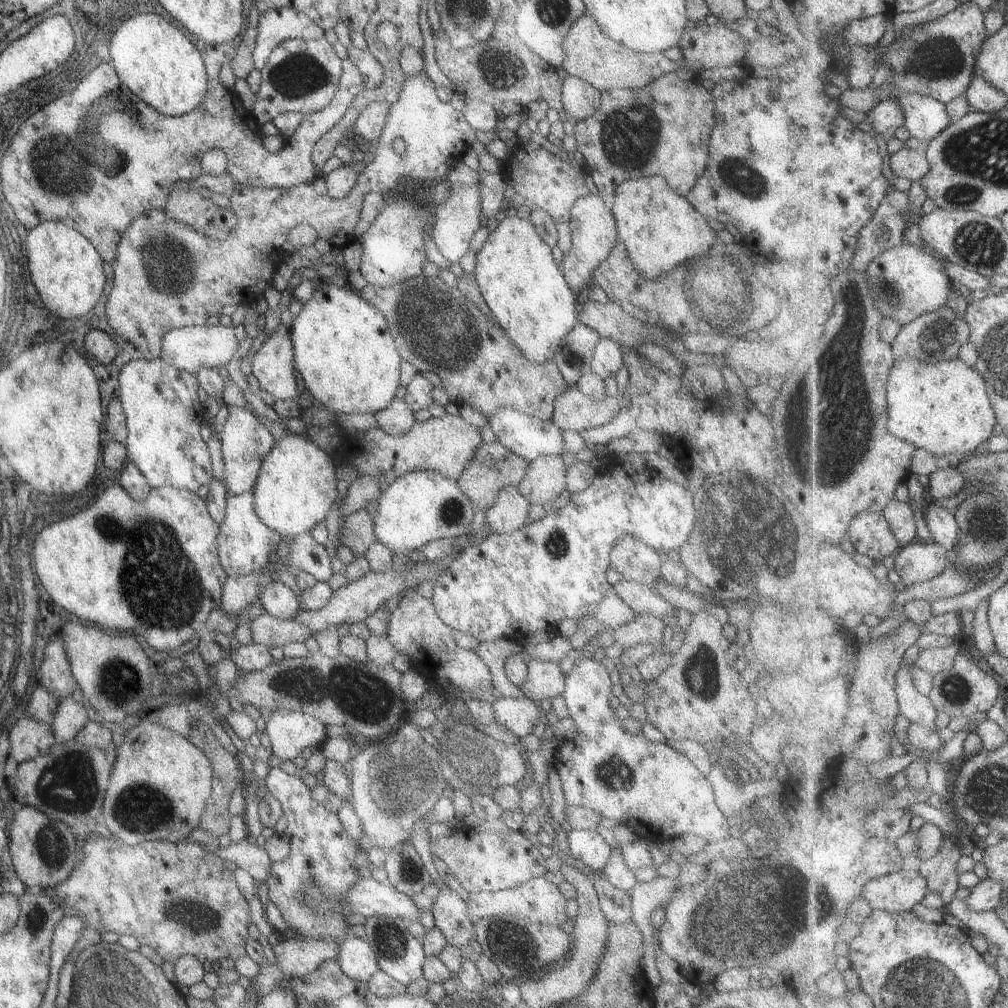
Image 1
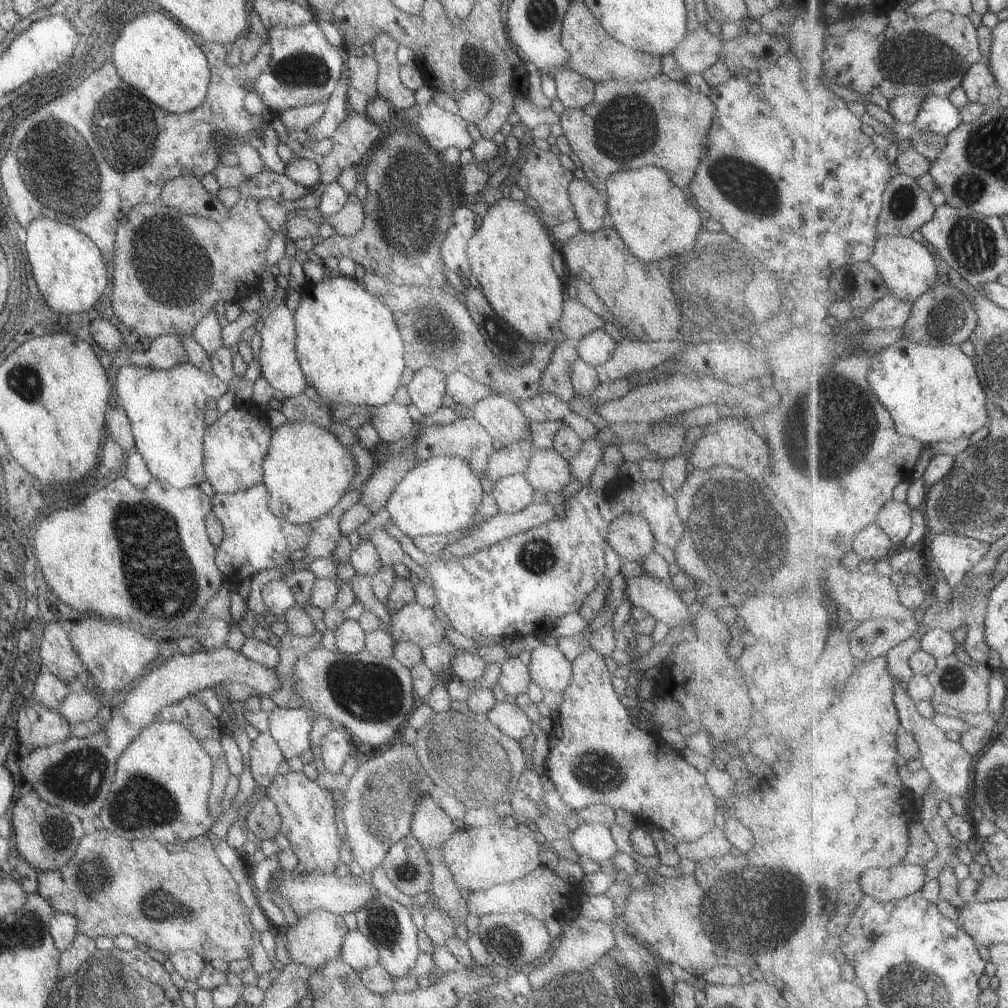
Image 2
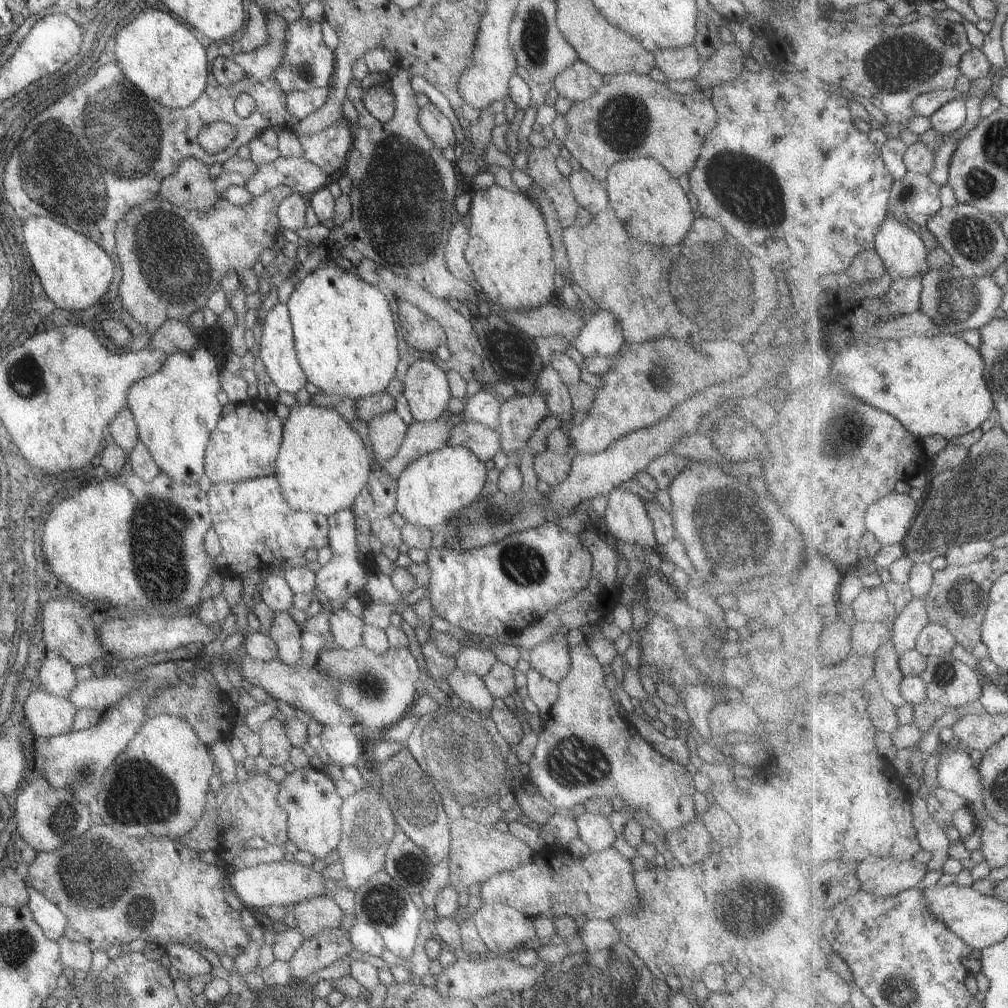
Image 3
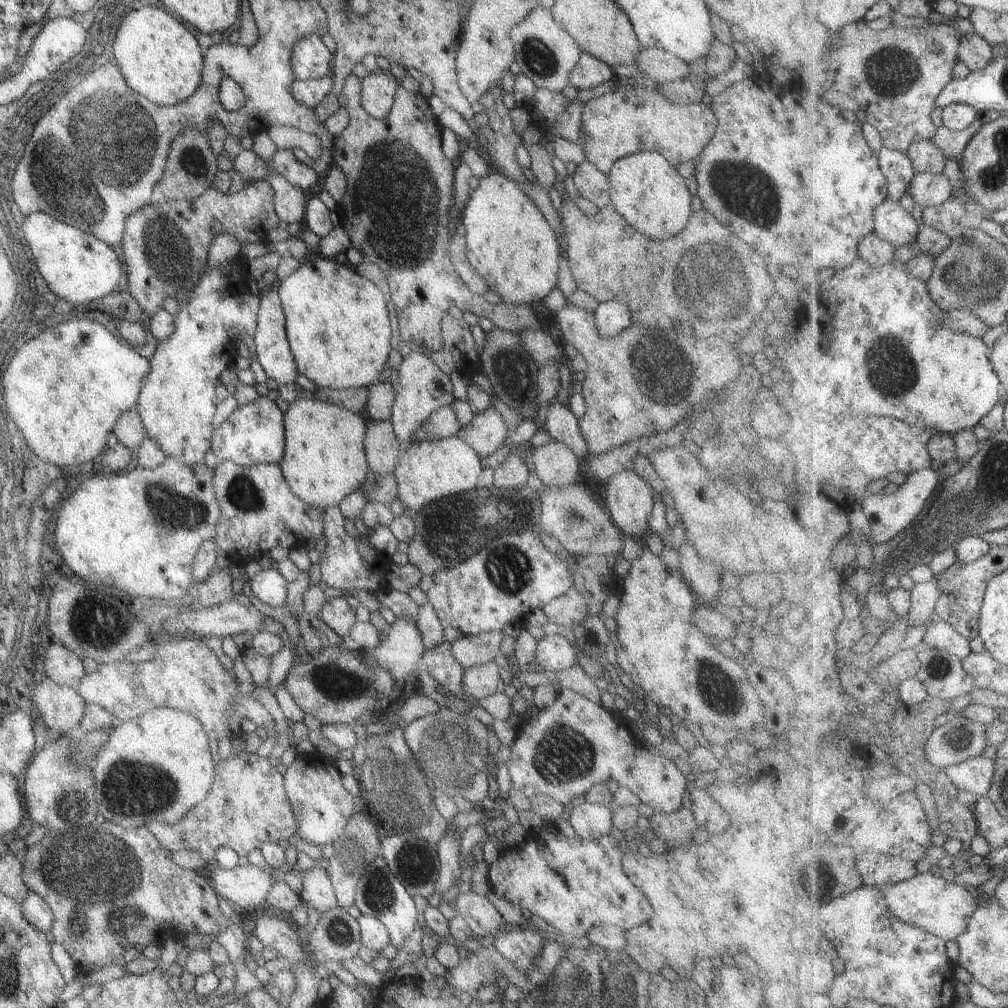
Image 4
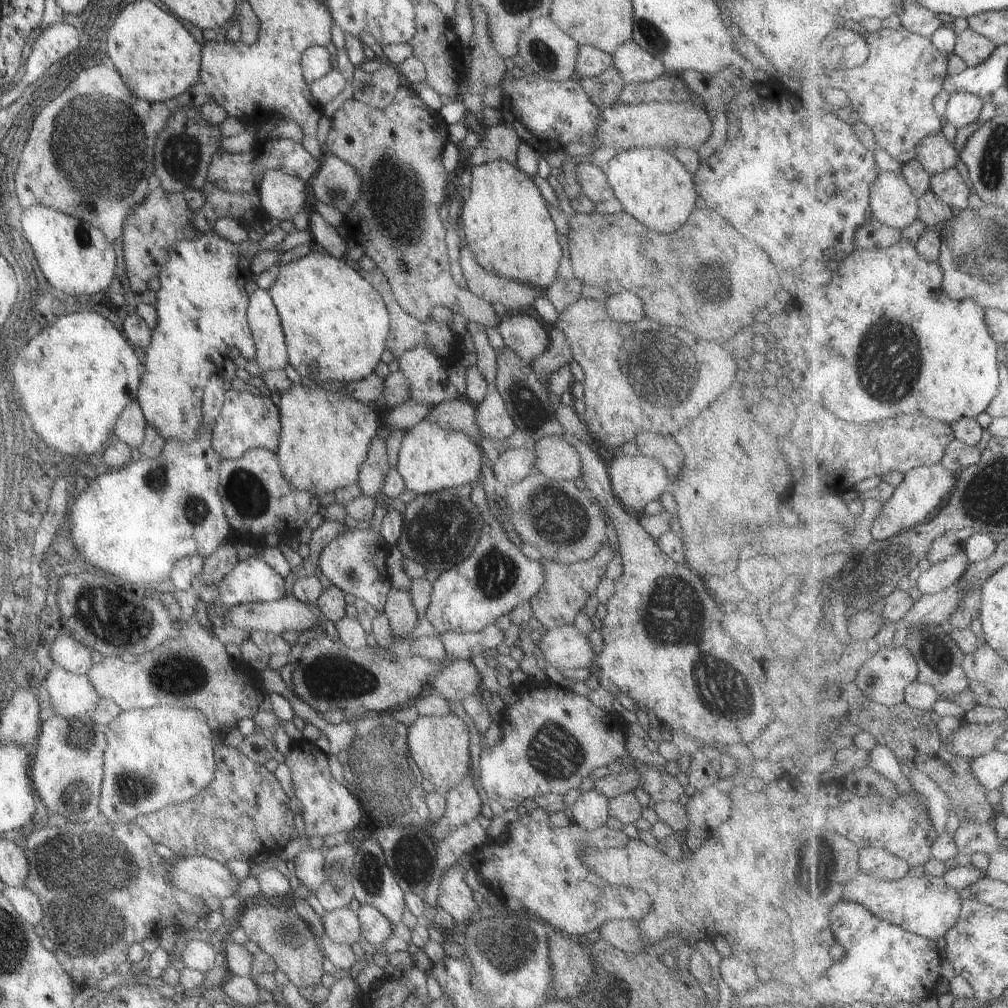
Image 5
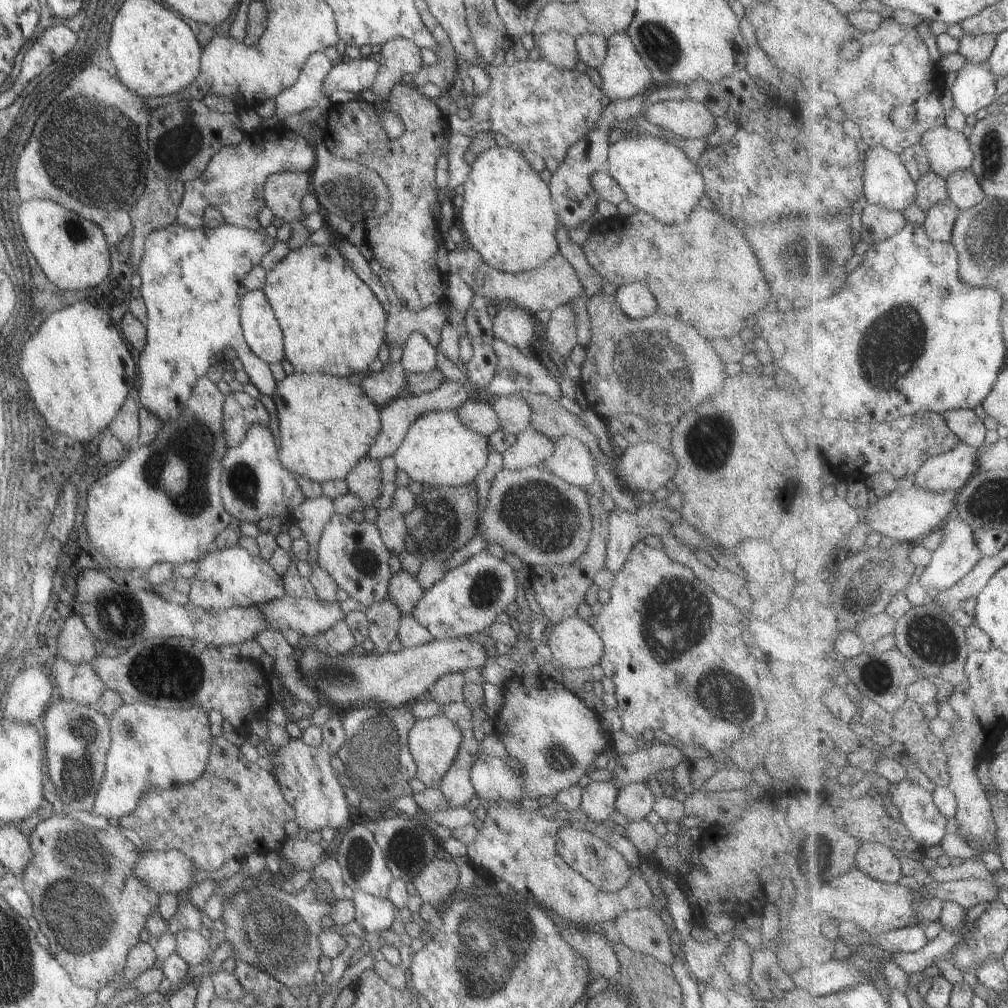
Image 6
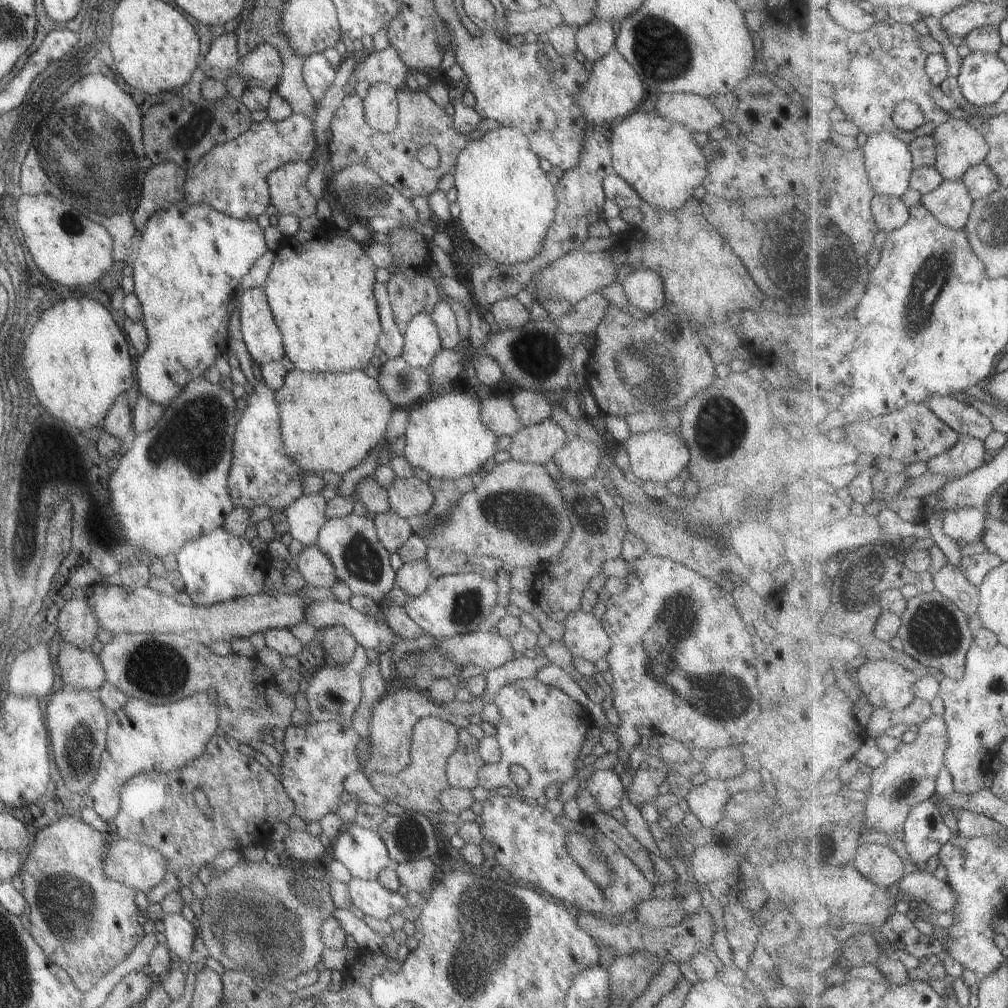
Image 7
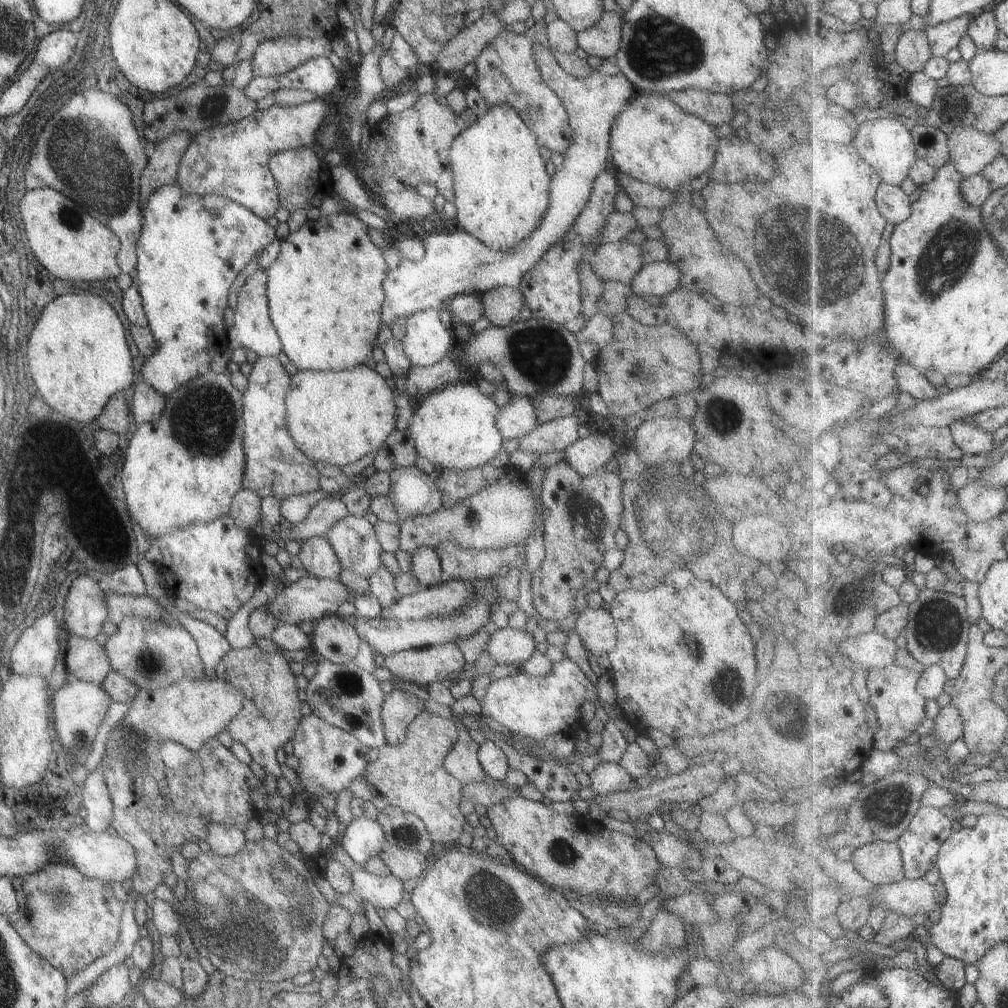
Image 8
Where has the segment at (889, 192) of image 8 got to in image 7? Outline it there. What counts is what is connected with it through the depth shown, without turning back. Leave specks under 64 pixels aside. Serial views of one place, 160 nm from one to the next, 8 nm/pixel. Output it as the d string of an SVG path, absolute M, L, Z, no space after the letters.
M887 195L873 197L872 213L879 230L887 233L905 226L911 218L910 208L902 198Z

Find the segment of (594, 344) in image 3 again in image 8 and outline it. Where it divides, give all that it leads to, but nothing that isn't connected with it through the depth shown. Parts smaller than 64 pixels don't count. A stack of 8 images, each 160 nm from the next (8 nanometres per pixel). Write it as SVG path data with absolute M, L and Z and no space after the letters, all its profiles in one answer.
M666 259L644 264L629 284L634 295L643 294L660 298L678 288L679 268Z

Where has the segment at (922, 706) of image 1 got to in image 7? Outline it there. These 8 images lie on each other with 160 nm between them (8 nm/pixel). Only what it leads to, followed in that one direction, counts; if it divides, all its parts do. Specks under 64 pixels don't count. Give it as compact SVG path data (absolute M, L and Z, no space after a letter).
M965 507L949 513L942 521L944 534L951 537L960 547L981 541L986 531L988 514L984 508Z

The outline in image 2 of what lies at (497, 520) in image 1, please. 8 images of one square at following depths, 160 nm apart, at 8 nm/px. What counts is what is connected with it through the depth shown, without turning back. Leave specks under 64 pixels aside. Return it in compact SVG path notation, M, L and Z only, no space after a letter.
M524 475L504 476L492 484L490 491L498 513L513 514L523 510L531 500L532 488Z

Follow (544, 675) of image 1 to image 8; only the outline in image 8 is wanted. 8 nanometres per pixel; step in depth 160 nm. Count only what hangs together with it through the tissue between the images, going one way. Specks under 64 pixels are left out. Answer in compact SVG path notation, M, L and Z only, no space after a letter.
M585 606L577 614L572 629L579 637L583 649L600 661L615 646L615 624L609 610L605 610L603 606L598 608Z

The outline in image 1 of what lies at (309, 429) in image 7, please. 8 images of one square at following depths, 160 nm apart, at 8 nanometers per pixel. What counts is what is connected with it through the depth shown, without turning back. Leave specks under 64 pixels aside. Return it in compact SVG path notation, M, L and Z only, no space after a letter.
M287 432L283 438L275 441L273 448L269 450L259 465L257 478L250 490L255 516L267 528L284 537L294 537L311 530L324 520L324 516L329 512L337 496L335 490L337 472L338 466L335 459L329 457L325 451L321 451L312 441L303 438L303 435Z

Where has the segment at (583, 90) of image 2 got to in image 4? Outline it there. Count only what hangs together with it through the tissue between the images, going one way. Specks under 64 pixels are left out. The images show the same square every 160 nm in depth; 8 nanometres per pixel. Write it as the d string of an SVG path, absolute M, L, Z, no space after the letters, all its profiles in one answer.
M582 53L568 74L567 88L570 93L586 88L589 90L610 79L613 79L610 67L590 54Z

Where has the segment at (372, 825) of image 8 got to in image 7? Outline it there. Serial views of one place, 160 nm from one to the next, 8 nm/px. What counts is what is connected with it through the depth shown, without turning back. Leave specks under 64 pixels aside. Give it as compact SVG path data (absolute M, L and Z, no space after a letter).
M350 822L334 838L329 851L353 878L376 880L380 870L391 868L386 846L375 832Z

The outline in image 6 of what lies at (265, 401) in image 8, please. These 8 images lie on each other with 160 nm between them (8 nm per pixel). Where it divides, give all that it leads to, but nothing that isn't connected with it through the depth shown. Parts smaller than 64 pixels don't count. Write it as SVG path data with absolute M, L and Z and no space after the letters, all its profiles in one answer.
M253 423L243 440L236 447L227 448L222 454L219 492L223 508L241 522L257 523L263 516L278 516L284 520L296 506L299 506L306 499L297 486L295 476L281 466L269 429L259 423Z

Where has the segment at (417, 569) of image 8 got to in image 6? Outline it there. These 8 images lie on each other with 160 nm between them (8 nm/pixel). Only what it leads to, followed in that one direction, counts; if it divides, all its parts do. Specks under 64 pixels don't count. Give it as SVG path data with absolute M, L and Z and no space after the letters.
M401 570L392 573L392 577L388 582L386 598L398 608L400 616L410 615L422 592L423 590L416 583L414 575L407 574Z

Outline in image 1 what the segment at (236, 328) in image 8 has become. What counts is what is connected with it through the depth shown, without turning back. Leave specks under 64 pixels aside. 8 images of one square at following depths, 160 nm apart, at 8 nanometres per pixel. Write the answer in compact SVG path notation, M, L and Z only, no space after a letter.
M280 324L252 356L250 374L274 400L297 400L302 388L292 359L289 328Z

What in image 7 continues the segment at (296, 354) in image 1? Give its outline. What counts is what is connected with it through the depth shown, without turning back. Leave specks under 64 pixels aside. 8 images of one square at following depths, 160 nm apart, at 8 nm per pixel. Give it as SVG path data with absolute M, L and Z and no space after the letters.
M331 224L310 231L299 231L281 238L270 269L262 284L272 320L280 332L284 354L299 371L344 373L361 370L376 352L380 320L373 296L374 268L366 257L363 244L347 236L338 236Z

